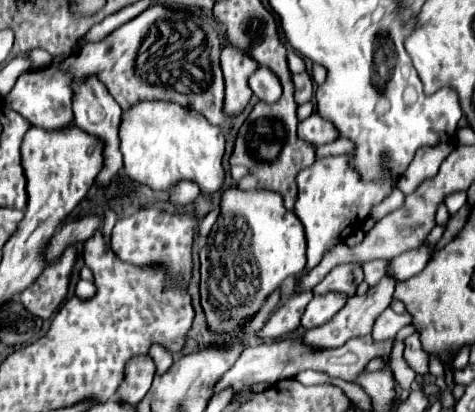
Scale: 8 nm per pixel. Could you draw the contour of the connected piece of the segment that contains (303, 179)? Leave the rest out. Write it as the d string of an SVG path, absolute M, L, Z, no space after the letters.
M346 155L324 157L312 167L302 169L296 177L298 199L294 205L294 213L304 225L306 243L308 243L308 265L304 271L316 267L316 263L320 263L322 255L330 247L342 243L352 231L360 229L368 217L368 211L376 203L380 203L380 199L384 199L388 191L396 187L394 177L378 183L362 183L360 175L356 175L356 171L350 165L346 165L346 159L348 159Z

